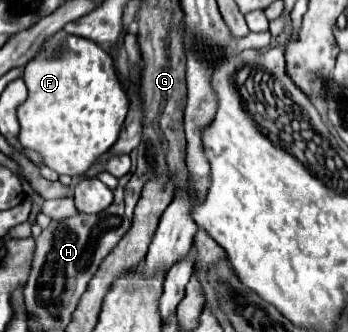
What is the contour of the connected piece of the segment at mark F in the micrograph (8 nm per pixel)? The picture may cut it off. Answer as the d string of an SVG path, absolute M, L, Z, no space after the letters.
M59 30L45 42L45 50L25 66L23 78L29 88L29 96L17 110L21 124L19 142L23 148L43 154L45 166L49 166L57 174L79 176L103 152L107 152L111 144L115 144L127 116L129 98L117 80L113 58L99 44L83 40L79 36L69 36L67 32Z

